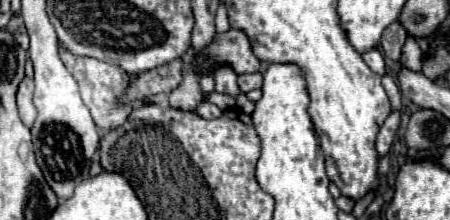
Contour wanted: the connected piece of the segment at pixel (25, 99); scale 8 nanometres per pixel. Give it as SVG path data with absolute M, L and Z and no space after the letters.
M23 78L23 82L19 84L19 92L17 92L17 106L19 106L19 116L23 120L25 126L33 126L35 118L37 118L37 110L33 106L33 80L31 78Z

